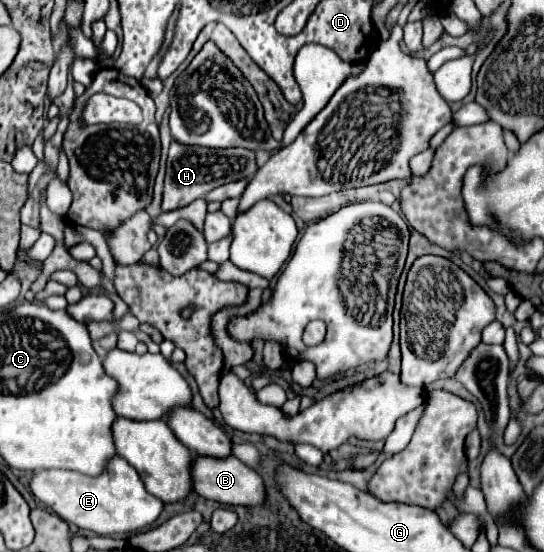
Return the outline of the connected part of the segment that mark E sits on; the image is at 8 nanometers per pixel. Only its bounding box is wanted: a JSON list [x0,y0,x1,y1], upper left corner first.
[30,456,164,536]

